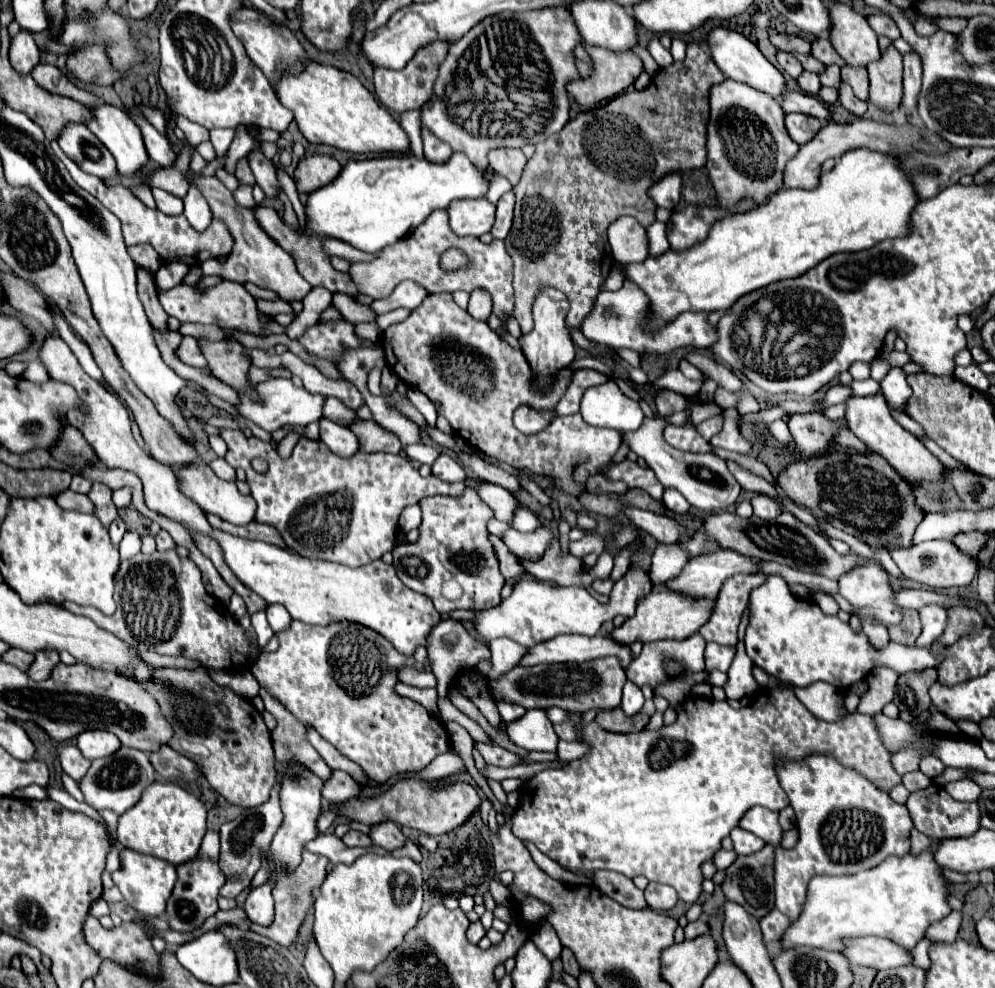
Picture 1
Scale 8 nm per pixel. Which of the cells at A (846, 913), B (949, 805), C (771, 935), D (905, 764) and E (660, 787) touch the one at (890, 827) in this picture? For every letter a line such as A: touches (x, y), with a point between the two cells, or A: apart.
A: touches (842, 875)
B: touches (909, 814)
C: touches (783, 913)
D: apart
E: touches (834, 758)

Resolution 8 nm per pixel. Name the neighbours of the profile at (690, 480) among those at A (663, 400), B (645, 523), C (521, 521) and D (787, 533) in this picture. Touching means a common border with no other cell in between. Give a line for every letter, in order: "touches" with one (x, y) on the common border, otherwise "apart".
A: touches (675, 412)
B: apart
C: apart
D: touches (718, 511)

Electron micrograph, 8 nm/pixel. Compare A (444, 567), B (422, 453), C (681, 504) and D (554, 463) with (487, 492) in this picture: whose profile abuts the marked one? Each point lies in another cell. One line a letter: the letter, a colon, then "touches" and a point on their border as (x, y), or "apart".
A: touches (484, 501)
B: apart
C: apart
D: apart

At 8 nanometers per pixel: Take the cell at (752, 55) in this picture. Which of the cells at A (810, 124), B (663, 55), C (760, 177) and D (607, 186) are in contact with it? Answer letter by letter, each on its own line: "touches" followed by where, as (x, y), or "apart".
A: apart
B: apart
C: touches (754, 88)
D: touches (717, 66)

